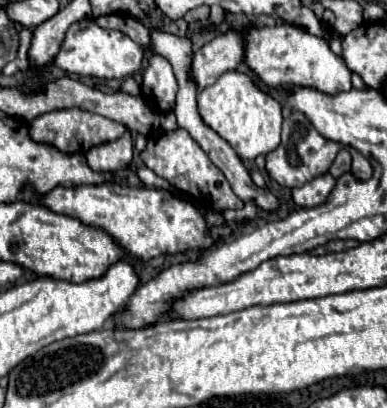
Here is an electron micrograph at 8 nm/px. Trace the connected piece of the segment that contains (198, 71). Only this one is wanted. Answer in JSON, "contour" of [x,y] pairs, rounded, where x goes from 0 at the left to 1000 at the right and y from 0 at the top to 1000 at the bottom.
{"contour":[[[587,76],[525,110],[494,145],[494,194],[509,208],[509,228],[550,208],[581,174],[607,169],[628,150],[628,91],[623,76]]]}

